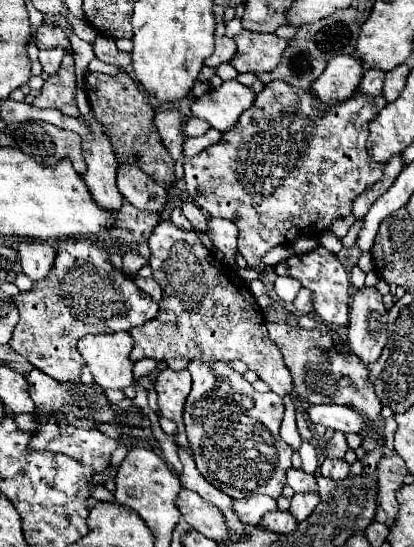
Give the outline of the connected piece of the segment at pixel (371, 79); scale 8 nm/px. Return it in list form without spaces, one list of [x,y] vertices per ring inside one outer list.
[[[366,70],[356,92],[362,92],[366,96],[380,96],[382,94],[382,84],[384,84],[384,72]]]

